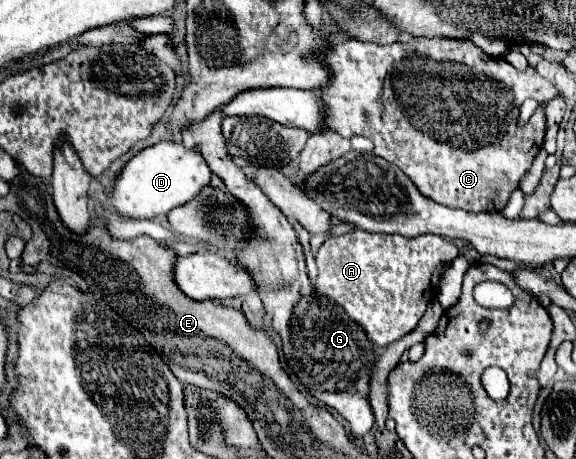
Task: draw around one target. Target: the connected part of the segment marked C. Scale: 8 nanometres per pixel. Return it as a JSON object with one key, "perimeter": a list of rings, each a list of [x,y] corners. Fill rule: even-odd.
{"perimeter":[[[409,38],[405,40],[405,44],[395,42],[389,46],[379,46],[379,44],[371,44],[371,42],[361,42],[361,40],[345,40],[339,42],[337,46],[333,46],[327,52],[327,64],[333,68],[333,80],[329,82],[329,86],[325,90],[321,90],[321,100],[325,104],[325,112],[327,112],[327,126],[335,132],[339,132],[345,138],[351,138],[355,134],[359,136],[367,136],[369,140],[373,140],[375,148],[373,152],[385,160],[389,160],[391,164],[399,166],[409,178],[411,182],[419,188],[419,192],[439,204],[451,206],[451,208],[463,208],[463,210],[471,210],[471,212],[499,212],[505,202],[509,200],[511,192],[519,186],[521,178],[525,176],[525,172],[529,170],[529,166],[533,164],[533,158],[537,156],[537,152],[543,146],[543,138],[545,138],[545,128],[547,128],[547,118],[545,118],[545,104],[553,98],[559,96],[557,88],[553,88],[553,84],[549,80],[545,80],[543,76],[537,74],[537,70],[533,66],[527,66],[527,70],[519,72],[515,70],[505,58],[495,58],[489,56],[487,52],[483,52],[481,48],[477,48],[471,40],[449,40],[449,38]],[[527,98],[535,98],[539,102],[537,110],[533,112],[533,116],[529,118],[529,122],[525,126],[519,126],[519,108]]]}

